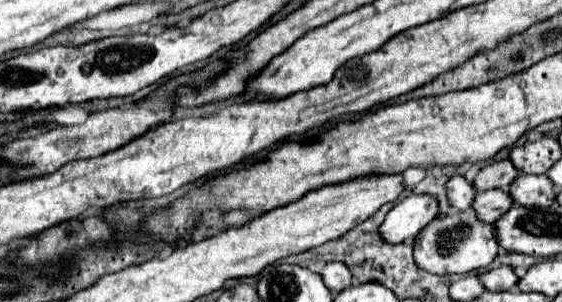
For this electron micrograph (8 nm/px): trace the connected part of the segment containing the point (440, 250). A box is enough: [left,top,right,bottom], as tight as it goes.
[413,209,499,275]

